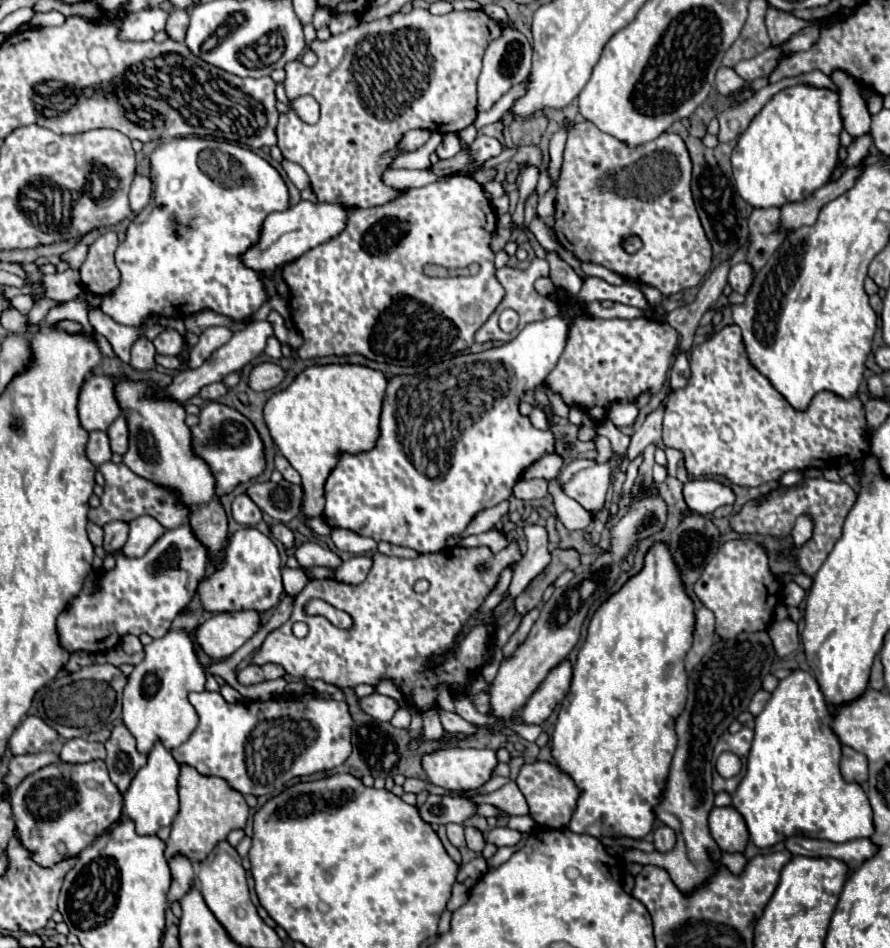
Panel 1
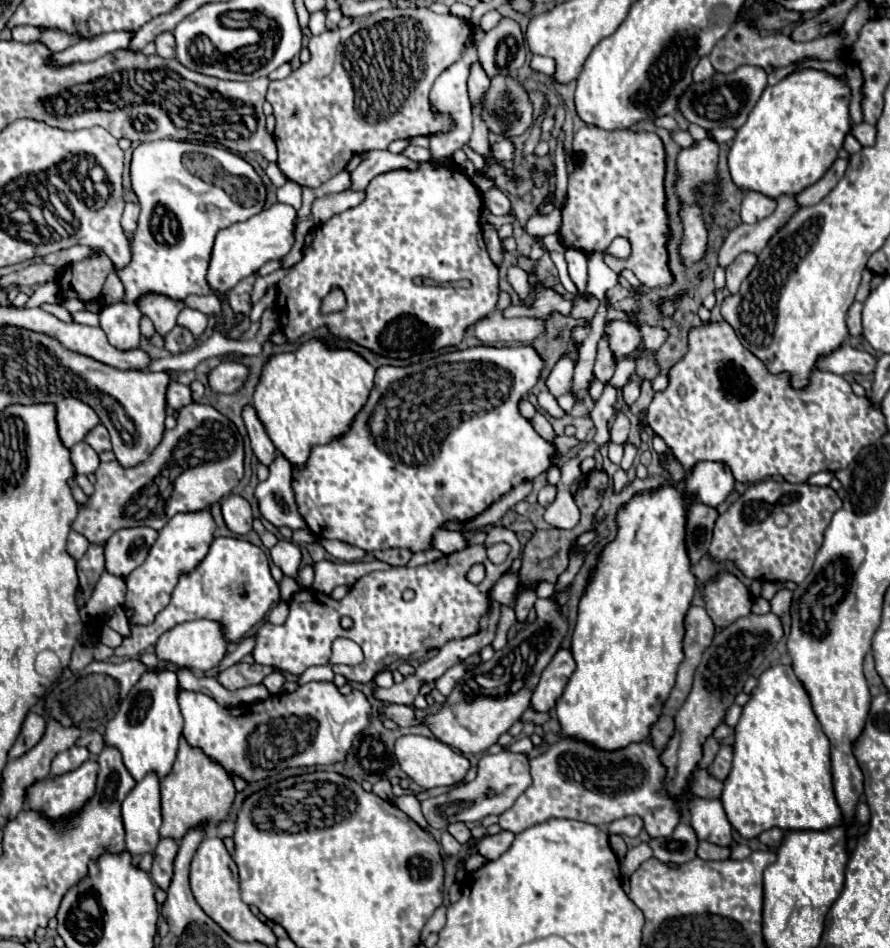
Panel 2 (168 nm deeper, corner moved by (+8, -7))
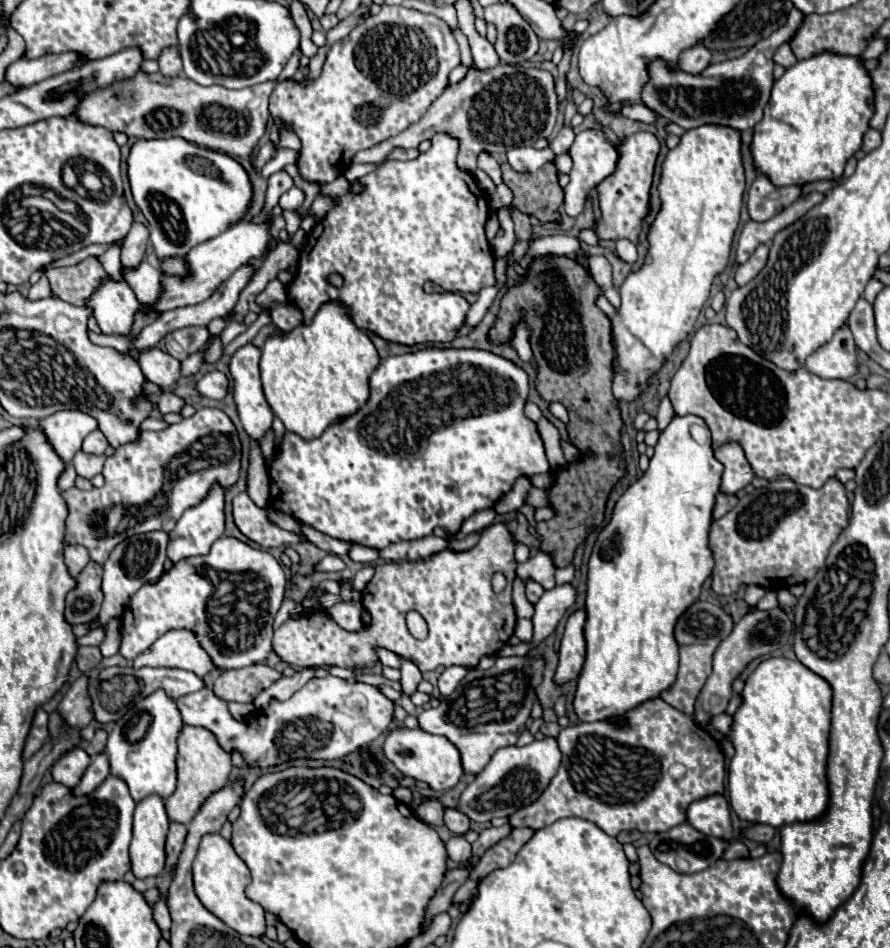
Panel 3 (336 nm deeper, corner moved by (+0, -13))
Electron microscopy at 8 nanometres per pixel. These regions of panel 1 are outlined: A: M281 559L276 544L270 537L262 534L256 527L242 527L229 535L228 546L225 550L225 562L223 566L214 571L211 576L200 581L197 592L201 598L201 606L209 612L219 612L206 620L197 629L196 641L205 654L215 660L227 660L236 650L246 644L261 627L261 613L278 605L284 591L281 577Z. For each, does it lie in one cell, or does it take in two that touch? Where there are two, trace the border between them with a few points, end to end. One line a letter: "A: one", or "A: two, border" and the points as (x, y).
A: two, border (261, 612), (256, 609), (244, 609), (219, 613)

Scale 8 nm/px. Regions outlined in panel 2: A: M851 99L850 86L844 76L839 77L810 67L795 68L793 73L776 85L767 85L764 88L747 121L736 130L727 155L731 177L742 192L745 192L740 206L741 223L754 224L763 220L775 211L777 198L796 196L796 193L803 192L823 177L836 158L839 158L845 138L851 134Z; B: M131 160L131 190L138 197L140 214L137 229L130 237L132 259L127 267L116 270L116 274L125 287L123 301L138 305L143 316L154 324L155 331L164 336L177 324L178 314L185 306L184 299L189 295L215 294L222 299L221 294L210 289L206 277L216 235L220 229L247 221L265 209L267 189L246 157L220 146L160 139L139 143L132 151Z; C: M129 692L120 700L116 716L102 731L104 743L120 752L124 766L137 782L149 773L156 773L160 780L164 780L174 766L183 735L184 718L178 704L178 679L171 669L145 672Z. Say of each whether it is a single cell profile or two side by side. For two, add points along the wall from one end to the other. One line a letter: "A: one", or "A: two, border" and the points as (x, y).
A: two, border (745, 192), (750, 189), (759, 191), (776, 199)
B: two, border (183, 300), (173, 299), (160, 292), (148, 291), (135, 304)
C: one

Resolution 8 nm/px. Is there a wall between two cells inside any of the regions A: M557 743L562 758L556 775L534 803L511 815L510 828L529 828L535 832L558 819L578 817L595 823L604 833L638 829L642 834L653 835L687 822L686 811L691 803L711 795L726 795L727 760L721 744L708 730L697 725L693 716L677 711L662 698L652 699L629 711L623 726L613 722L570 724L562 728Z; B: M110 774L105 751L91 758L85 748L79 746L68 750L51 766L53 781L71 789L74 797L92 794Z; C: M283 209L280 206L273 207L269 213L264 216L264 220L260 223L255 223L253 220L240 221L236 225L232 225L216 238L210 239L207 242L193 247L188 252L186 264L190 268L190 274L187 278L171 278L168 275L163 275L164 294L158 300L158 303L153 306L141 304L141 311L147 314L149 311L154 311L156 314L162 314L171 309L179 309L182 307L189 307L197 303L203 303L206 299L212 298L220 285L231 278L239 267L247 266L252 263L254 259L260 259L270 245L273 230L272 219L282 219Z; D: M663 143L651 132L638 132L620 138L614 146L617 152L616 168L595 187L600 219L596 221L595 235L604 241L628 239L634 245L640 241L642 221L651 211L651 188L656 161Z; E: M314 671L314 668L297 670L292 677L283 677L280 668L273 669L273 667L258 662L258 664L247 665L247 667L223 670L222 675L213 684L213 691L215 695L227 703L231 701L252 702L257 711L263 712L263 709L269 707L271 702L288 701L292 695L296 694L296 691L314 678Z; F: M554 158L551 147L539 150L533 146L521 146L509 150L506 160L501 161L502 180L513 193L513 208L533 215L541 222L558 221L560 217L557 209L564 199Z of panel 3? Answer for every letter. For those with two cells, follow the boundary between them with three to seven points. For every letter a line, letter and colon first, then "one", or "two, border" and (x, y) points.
A: one
B: two, border (91, 758), (88, 766), (72, 789)
C: one
D: one
E: two, border (282, 676), (264, 688), (252, 701)
F: two, border (505, 161), (518, 171), (532, 171), (545, 162), (552, 162)

